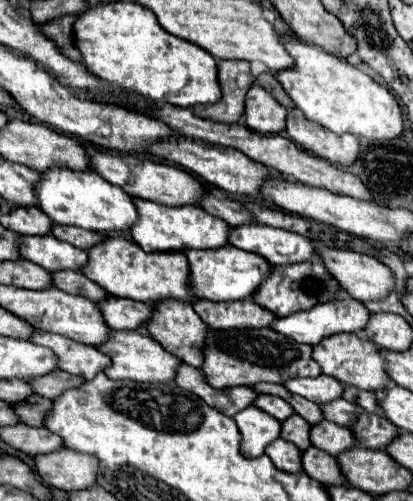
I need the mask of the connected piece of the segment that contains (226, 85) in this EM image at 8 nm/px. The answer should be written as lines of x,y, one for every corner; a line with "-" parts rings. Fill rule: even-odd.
224,60
218,64
218,78
222,86
222,100
210,106
196,106
192,110
200,118
234,124
244,114
244,96
254,84
250,64
244,60

